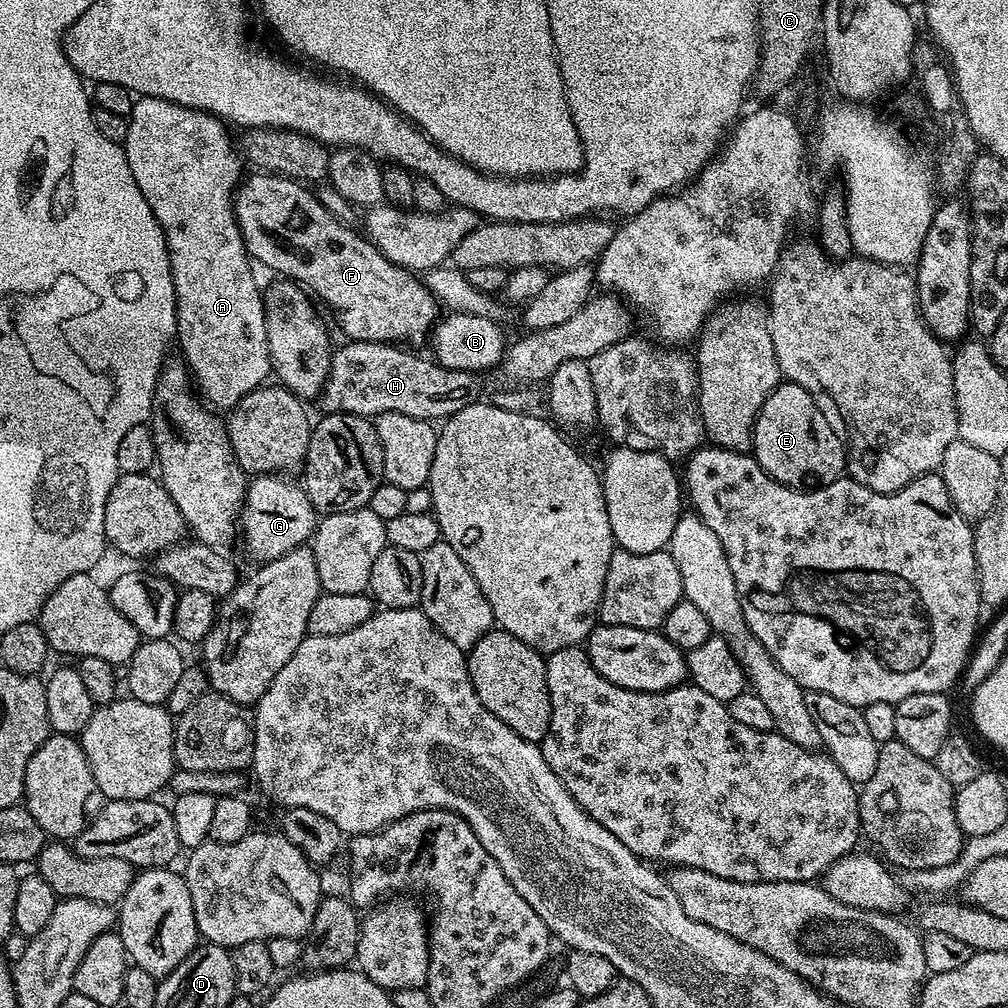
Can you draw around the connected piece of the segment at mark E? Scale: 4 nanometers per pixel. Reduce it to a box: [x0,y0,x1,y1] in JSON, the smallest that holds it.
[750,382,846,490]

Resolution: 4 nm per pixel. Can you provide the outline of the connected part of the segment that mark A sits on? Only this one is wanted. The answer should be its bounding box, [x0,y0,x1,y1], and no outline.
[122,96,270,410]

